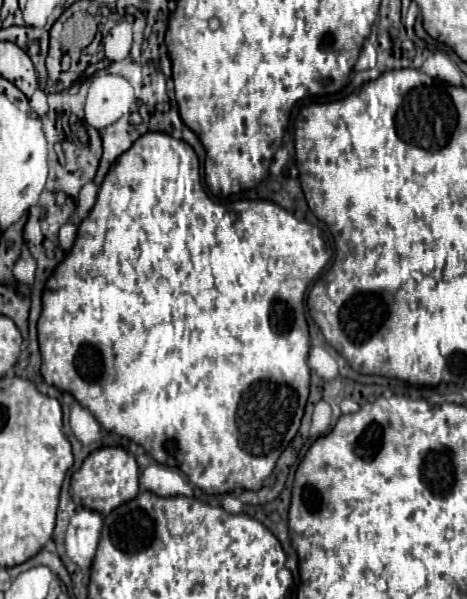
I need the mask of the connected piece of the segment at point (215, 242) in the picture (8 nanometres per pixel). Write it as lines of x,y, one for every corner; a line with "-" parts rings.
146,132
146,136
140,136
132,146
130,150
126,150
110,168
110,172
106,174
102,186
100,186
100,192
98,192
98,200
94,204
94,208
90,210
90,214
80,222
80,228
78,228
78,236
70,248
70,252
66,254
66,258
54,268
52,276
48,278
46,282
46,288
44,288
44,294
42,294
42,314
40,314
40,320
38,320
38,342
40,342
40,352
42,352
42,376
48,384
56,386
58,390
64,390
64,392
70,392
84,408
88,408
94,418
102,424
102,428
106,428
108,432
116,432
120,436
126,436
138,444
142,444
142,448
160,464
164,466
176,466
178,470
182,470
188,480
198,486
200,490
204,490
206,494
226,494
226,492
232,492
234,488
246,488
246,490
260,490
264,480
270,476
278,456
284,452
284,448
290,444
290,440
296,436
298,428
300,428
300,420
302,420
302,414
304,414
304,404
306,404
306,398
308,398
308,384
310,384
310,368
306,364
308,360
308,350
310,350
310,336
308,336
308,324
306,324
306,316
304,316
304,294
306,294
306,288
308,284
324,270
324,266
328,264
330,256
326,254
326,248
324,248
324,240
320,238
320,232
318,228
310,226
308,222
304,220
298,220
295,215
280,208
280,206
270,200
236,200
234,204
225,206
224,204
214,201
208,192
204,190
204,186
201,182
200,166
198,166
198,158
192,150
190,144
186,144
184,140
178,140
178,138
172,138
170,134
164,134
164,132

